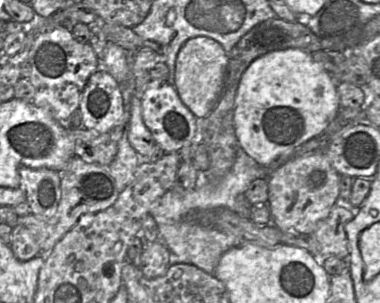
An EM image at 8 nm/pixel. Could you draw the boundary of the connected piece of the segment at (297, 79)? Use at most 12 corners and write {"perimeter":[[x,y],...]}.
{"perimeter":[[266,53],[241,75],[233,125],[269,169],[337,117],[312,53]]}

